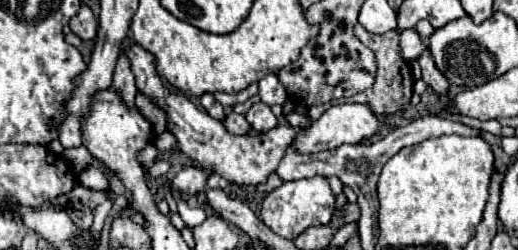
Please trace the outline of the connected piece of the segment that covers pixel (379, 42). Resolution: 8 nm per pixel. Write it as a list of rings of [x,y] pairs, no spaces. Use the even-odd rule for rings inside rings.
[[[359,23],[355,25],[355,35],[361,39],[363,45],[367,45],[373,53],[375,53],[375,63],[377,63],[377,79],[375,79],[375,85],[363,93],[357,93],[349,99],[343,99],[343,101],[331,101],[331,103],[323,103],[323,105],[317,105],[317,107],[311,107],[309,109],[309,115],[311,115],[311,121],[317,121],[329,107],[333,107],[335,103],[367,103],[373,111],[377,111],[377,115],[393,115],[393,113],[399,113],[403,107],[409,105],[411,101],[411,95],[413,95],[413,75],[411,75],[411,69],[409,69],[409,63],[399,55],[399,33],[393,29],[393,31],[387,31],[383,35],[373,35],[369,33],[367,29],[363,29]]]

